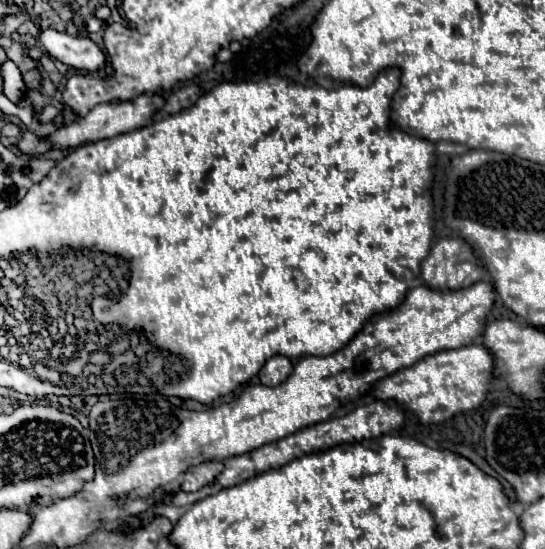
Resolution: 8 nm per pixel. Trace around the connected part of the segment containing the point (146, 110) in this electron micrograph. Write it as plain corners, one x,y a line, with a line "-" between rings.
136,96
134,100
126,100
126,102
106,102
106,104
98,104
94,106
86,116
80,116
64,126
58,126
52,134
40,138
34,132
24,132
20,136
20,140
16,142
16,148
22,154
28,156
40,156
46,154
50,150
66,150
66,148
78,148
86,142
96,142
96,140
104,140
104,138
114,138
118,134
124,132
132,132
140,126
146,126
152,122
152,110
156,110
156,106
162,106
164,98
162,96

